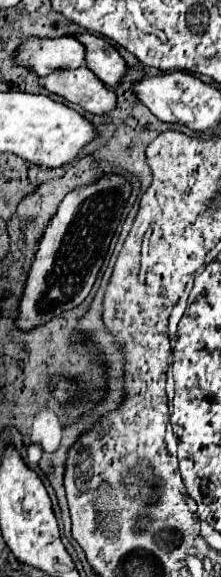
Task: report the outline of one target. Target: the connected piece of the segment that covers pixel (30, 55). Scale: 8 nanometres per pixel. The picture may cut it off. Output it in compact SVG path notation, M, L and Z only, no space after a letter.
M73 36L63 38L29 38L21 44L17 62L31 68L39 76L51 74L63 68L85 66L85 50Z

